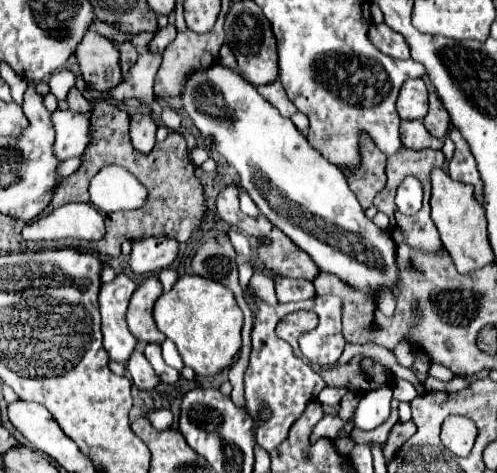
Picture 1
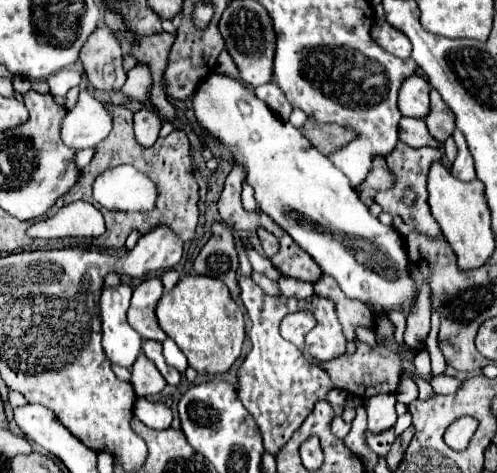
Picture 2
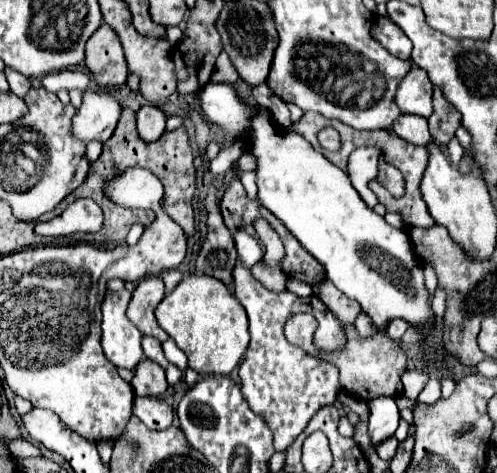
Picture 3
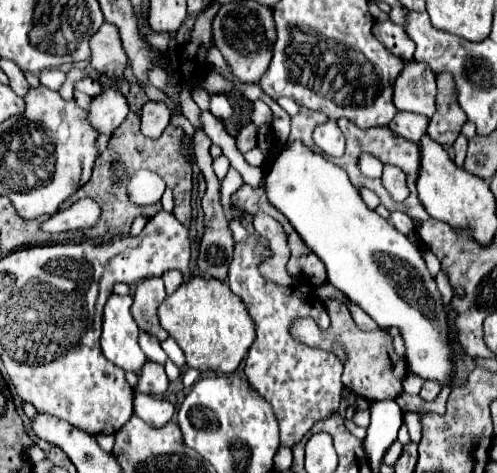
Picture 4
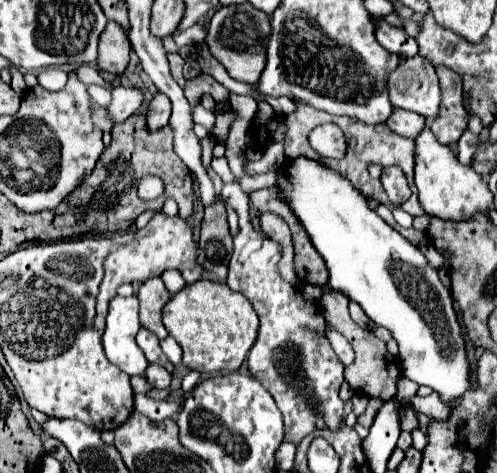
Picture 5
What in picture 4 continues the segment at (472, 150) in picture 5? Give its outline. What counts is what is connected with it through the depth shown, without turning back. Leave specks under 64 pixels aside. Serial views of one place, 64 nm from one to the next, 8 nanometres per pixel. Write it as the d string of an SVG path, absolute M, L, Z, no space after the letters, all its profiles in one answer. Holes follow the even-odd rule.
M460 134L454 142L454 162L458 166L464 164L464 158L466 158L466 150L468 150L468 138L464 134Z

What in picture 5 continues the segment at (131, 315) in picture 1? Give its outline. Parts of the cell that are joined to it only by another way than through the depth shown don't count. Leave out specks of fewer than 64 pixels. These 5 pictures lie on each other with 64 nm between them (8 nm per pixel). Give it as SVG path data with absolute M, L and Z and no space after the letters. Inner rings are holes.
M150 278L140 286L138 300L140 300L140 322L144 328L154 332L160 340L168 336L164 324L162 324L162 308L172 298L172 294L166 290L162 278Z

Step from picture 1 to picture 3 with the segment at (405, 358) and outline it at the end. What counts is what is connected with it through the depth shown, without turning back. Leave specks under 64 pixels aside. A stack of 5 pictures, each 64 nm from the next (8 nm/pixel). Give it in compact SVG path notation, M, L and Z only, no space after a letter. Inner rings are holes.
M396 319L390 322L386 328L386 332L393 340L398 340L402 337L408 328L408 324L404 320Z

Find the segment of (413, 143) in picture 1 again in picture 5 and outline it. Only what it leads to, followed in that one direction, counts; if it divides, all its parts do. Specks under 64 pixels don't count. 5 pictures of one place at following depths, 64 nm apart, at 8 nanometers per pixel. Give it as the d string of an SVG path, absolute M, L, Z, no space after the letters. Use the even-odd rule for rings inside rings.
M392 110L392 116L388 118L388 128L392 130L392 132L396 132L396 134L400 134L400 136L404 136L404 138L410 138L410 140L414 140L418 134L420 134L420 130L424 128L424 116L420 116L420 114L416 114L416 112L408 112L408 110Z

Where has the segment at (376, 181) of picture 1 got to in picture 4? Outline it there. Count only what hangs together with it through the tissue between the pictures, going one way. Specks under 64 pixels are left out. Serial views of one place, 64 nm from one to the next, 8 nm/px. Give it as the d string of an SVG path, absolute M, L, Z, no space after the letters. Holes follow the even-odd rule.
M385 165L384 173L382 175L384 187L390 192L392 200L402 202L408 198L408 186L406 186L406 176L400 168L396 166Z

